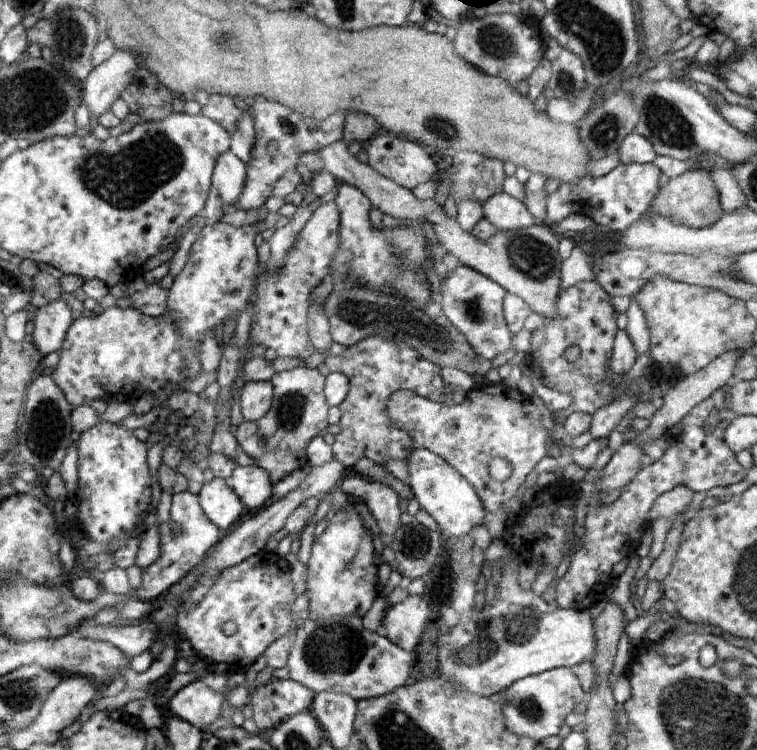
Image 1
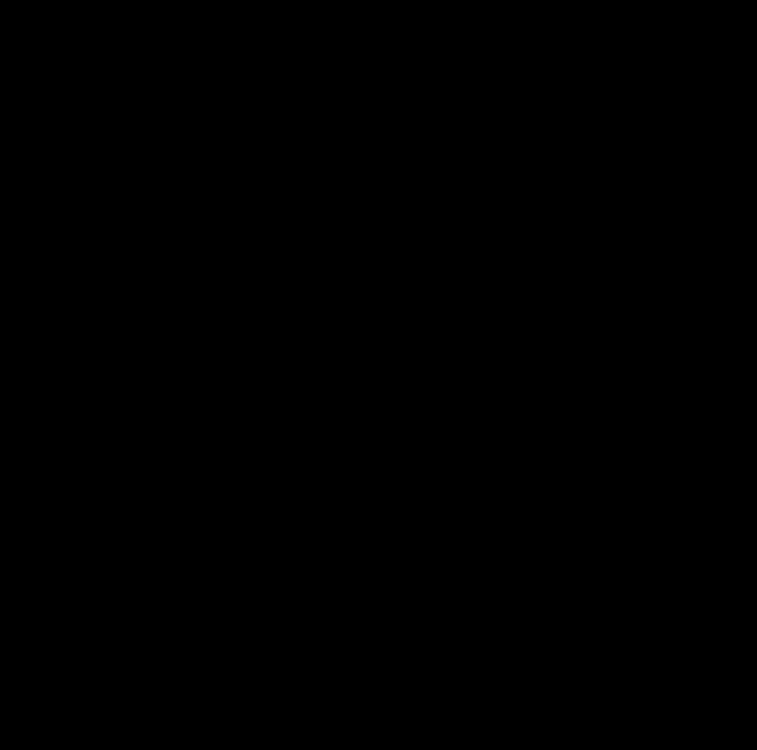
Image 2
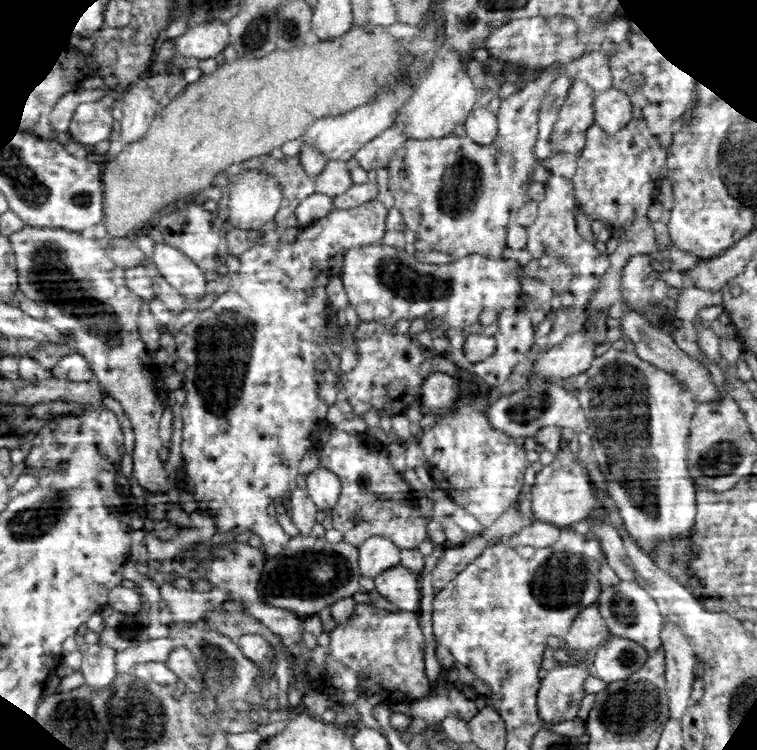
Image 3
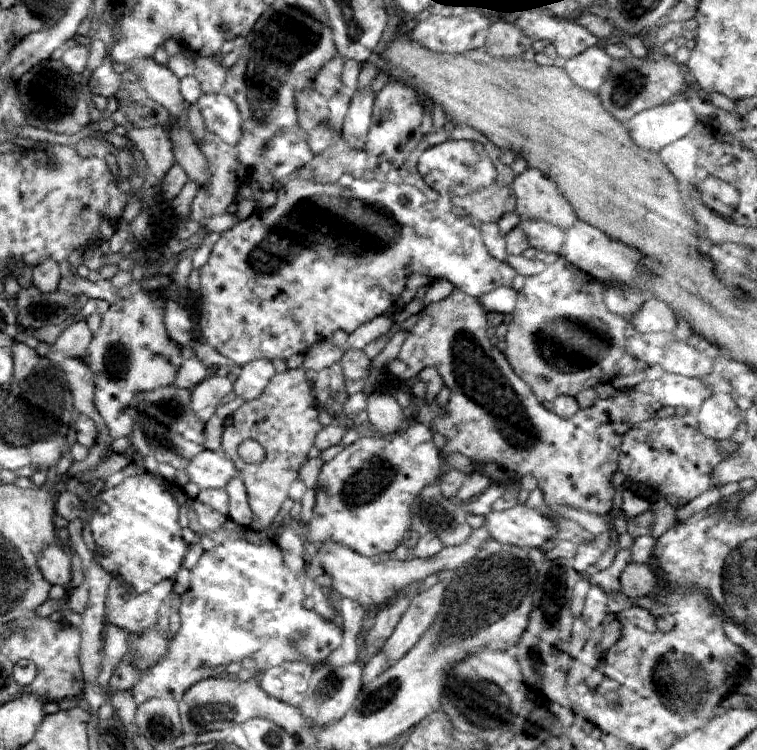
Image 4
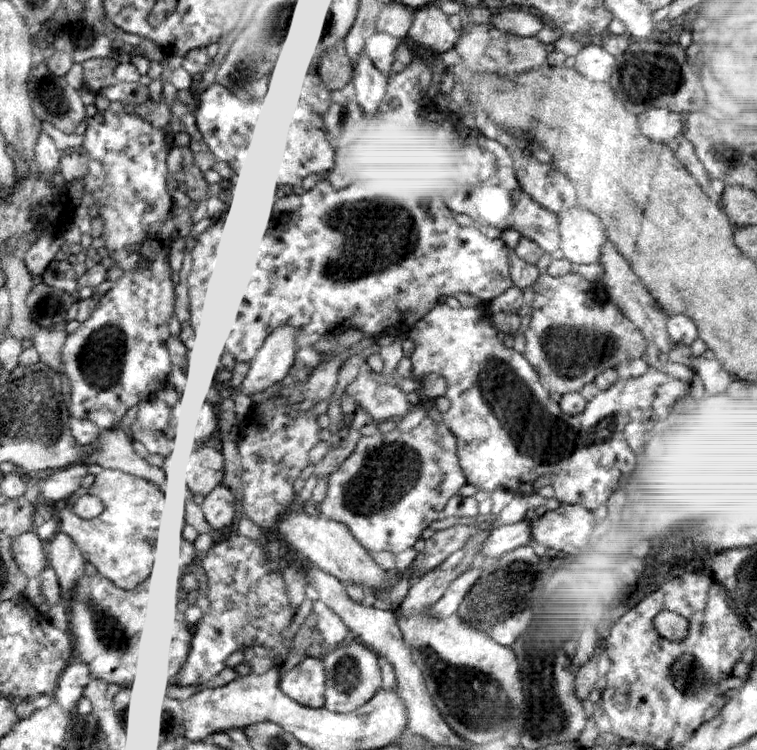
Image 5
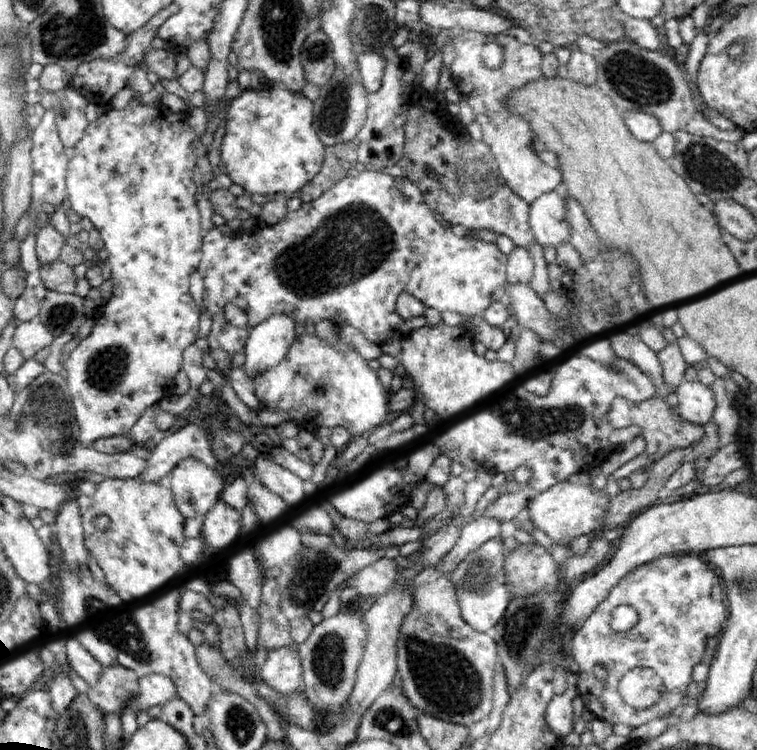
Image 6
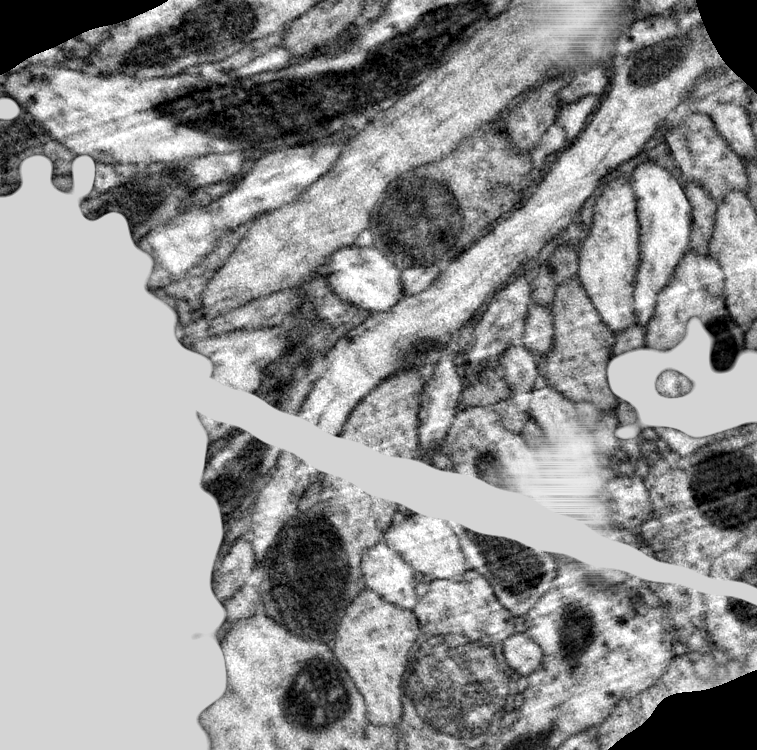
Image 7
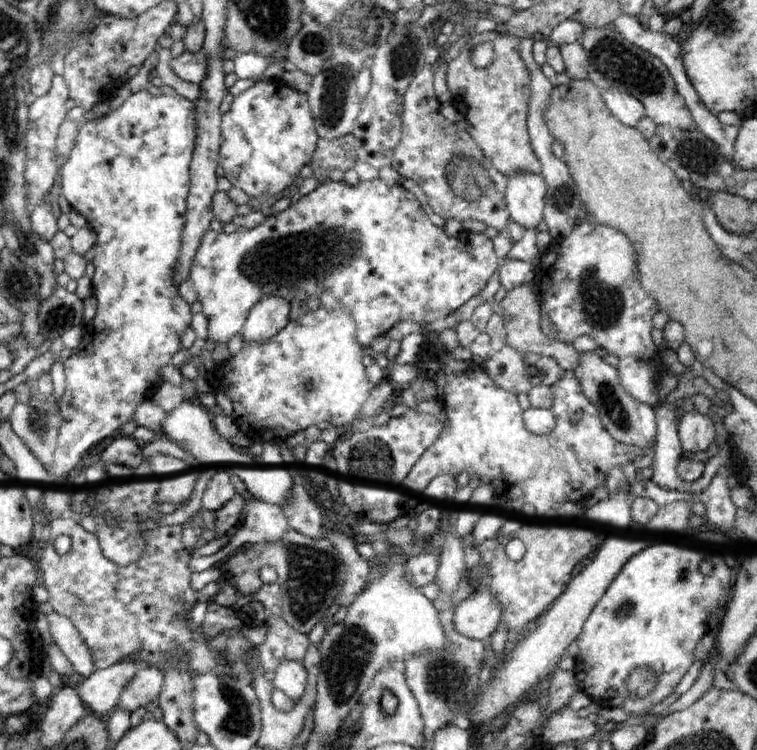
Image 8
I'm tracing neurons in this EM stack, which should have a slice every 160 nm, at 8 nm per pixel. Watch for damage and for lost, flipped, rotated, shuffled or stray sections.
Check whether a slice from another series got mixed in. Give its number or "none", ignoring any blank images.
7

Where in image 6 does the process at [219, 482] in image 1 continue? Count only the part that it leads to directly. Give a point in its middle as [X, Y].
[222, 526]

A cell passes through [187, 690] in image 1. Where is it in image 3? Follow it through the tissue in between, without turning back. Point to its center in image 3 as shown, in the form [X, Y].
[561, 692]

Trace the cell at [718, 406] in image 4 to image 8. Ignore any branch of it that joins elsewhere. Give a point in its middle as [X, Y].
[695, 432]

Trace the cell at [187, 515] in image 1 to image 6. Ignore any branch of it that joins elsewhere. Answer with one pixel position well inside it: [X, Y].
[146, 526]

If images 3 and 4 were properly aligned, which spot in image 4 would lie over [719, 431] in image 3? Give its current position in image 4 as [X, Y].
[521, 689]

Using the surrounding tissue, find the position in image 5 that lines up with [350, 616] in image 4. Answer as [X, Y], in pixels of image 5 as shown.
[362, 619]

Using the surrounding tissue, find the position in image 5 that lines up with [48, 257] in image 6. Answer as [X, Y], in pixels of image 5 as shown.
[39, 248]

